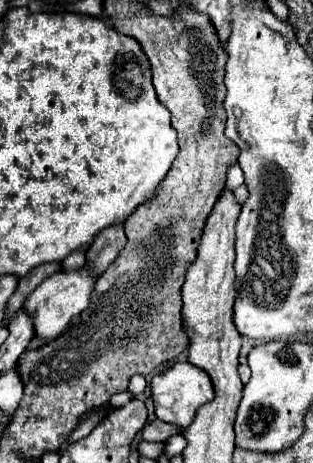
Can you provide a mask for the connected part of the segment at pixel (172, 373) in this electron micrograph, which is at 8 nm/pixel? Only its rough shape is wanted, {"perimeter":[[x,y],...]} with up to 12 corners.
{"perimeter":[[176,362],[152,378],[156,416],[182,426],[212,398],[208,374]]}

